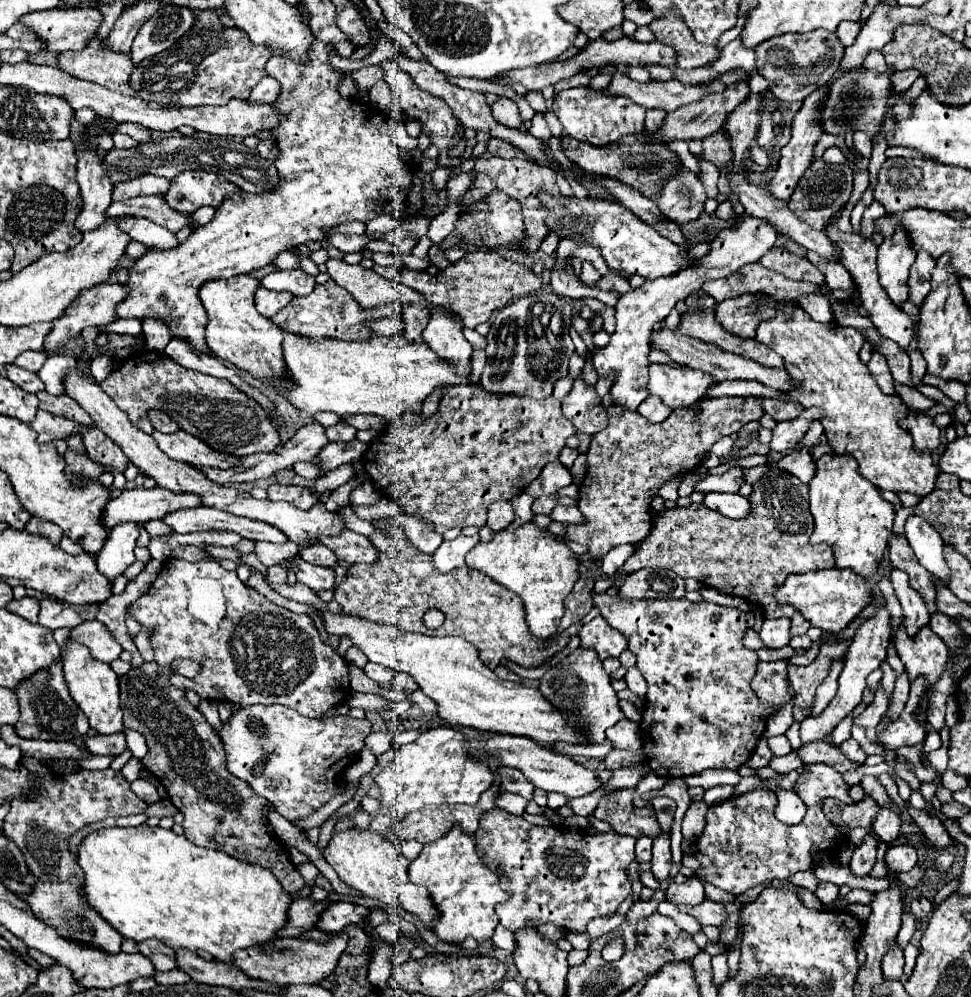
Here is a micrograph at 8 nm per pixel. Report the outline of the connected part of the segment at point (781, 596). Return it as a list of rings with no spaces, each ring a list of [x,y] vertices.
[[[821,569],[809,573],[791,573],[783,585],[777,585],[773,591],[779,603],[793,605],[813,627],[819,627],[827,633],[839,633],[851,619],[855,619],[861,609],[871,601],[871,585],[867,579],[859,579],[851,569]]]

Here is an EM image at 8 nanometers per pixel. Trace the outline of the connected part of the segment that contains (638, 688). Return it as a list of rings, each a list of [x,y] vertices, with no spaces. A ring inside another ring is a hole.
[[[637,667],[627,669],[625,681],[627,681],[627,687],[629,687],[631,691],[635,691],[639,697],[645,697],[645,689],[647,689],[647,685],[645,685],[645,679],[643,679],[643,675],[641,675],[641,671],[639,671]]]

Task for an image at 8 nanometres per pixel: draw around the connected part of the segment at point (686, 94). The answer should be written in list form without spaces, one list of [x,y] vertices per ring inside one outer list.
[[[617,71],[603,89],[605,95],[625,95],[633,103],[643,105],[647,109],[663,109],[667,113],[675,111],[679,105],[687,105],[699,95],[707,95],[707,91],[715,91],[719,87],[719,81],[713,81],[709,85],[683,85],[677,79],[669,81],[647,81],[639,83],[629,77],[625,77],[621,71]]]

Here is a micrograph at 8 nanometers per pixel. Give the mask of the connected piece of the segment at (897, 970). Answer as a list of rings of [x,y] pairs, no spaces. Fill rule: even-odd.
[[[895,945],[883,957],[883,975],[889,981],[899,979],[903,975],[903,951],[899,951],[899,947],[895,947]]]

